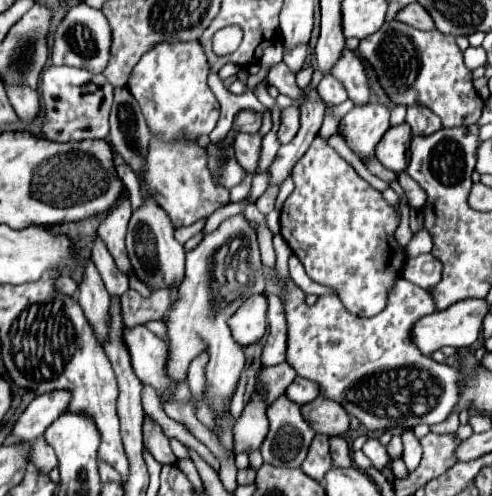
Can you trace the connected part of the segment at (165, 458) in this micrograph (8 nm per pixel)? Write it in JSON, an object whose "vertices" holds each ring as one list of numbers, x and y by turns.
{"vertices":[[148,415,144,417,144,445,146,449,154,455,154,459,160,463,160,465,172,465,176,463,176,457,168,445,168,437,162,433,160,425,156,425]]}

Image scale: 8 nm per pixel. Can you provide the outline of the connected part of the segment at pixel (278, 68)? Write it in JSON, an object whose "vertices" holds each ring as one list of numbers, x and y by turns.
{"vertices":[[284,61,282,63,276,63,276,65,272,65,268,69,266,81,268,81,268,85,274,85,280,93,288,95,290,99,300,101,300,105,302,105,302,101,304,101,302,99,302,91,296,87,296,77,292,75,292,71,286,67]]}

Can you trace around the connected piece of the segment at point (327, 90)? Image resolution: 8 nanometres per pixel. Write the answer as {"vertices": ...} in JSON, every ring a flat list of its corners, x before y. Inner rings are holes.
{"vertices":[[332,75,324,77,320,83,318,83,318,93,320,97,328,103,328,105,340,105,348,99,346,91,342,85,338,85,338,81,334,81]]}

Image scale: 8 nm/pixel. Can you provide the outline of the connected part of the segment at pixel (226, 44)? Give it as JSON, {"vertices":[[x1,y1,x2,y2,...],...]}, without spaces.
{"vertices":[[238,25,224,27,214,35,214,51,218,55,228,55,236,51,240,41,242,41,242,29,238,29]]}

